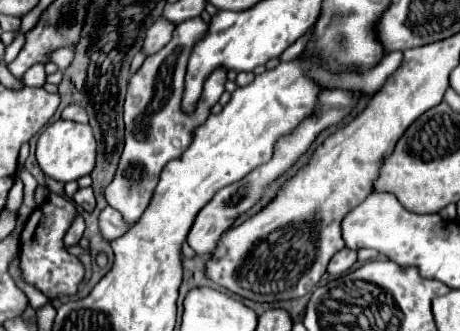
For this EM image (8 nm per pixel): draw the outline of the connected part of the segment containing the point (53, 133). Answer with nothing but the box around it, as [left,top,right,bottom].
[37,119,97,183]

